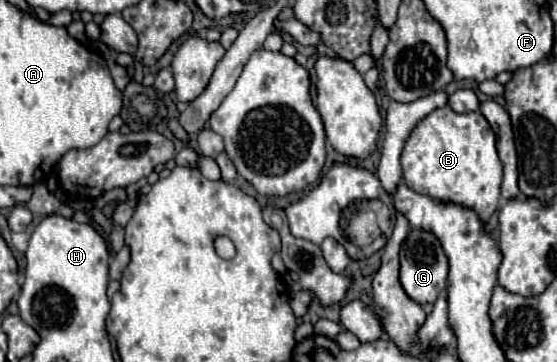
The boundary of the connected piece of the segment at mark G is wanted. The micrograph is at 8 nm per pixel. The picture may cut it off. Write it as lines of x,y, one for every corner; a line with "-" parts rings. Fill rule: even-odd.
410,229
408,237
400,247
400,283
406,295
420,305
434,303
440,291
446,289
446,279
448,279
448,257
442,249
442,243
426,229

